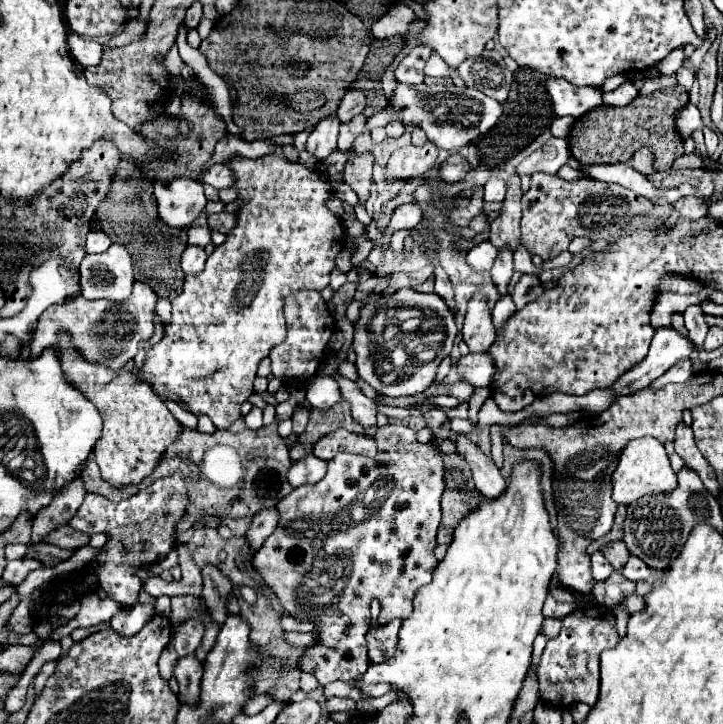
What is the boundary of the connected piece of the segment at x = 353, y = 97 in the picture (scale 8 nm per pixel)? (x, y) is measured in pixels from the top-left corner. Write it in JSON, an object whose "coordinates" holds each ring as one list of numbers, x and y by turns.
{"coordinates":[[348,90,348,92,344,94,338,110,336,110,336,116,338,116,338,120,340,120,342,124,346,124,346,122,350,122,354,116,362,114,364,106,366,106,366,94,364,94,362,90]]}

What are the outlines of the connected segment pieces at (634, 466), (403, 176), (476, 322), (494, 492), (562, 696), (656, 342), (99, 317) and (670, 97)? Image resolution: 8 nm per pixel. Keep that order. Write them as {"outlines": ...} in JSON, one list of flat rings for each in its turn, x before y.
{"outlines":[[[650,436,636,438,622,450,618,468,612,476,612,484,614,484,612,498,618,504,630,504,646,494,666,494,678,486,676,474,670,468,670,460,664,450,664,444,660,444,656,438,650,438]],[[426,142,424,146,404,146,396,150,386,164,386,180,408,180,428,172,438,156,438,146]],[[480,292,468,302,468,312,464,318,462,334,472,354,486,352,496,338,496,330,492,326,492,316,486,306,486,298]],[[462,434,456,438,458,454,468,462,472,470,472,478,476,488,486,500,498,498,506,490,506,480,502,478,500,470,494,466,494,462,482,454,470,440,466,440]],[[582,608,566,616,562,620,560,634,546,644,538,666,540,698,544,702,552,702,554,706,572,706,576,702,594,706,600,688,600,652,604,648,614,648,618,640,620,636,610,608]],[[658,328,652,338,648,356,642,362,636,362,630,370,626,370,626,374,622,374,622,378,612,384,614,390,618,390,618,398,644,390,678,360,690,358,692,350,692,342,674,328]],[[134,282,132,296,122,302,86,300,80,296,70,304,50,306,38,320,38,330,30,344,30,358,38,358,38,354,42,354,46,348,52,348,56,354,60,354,58,334,68,334,72,338,72,346,78,350,78,354,82,354,82,358,86,358,86,362,102,362,104,366,110,366,110,370,120,370,134,360,138,348,152,338,156,300,158,296,148,284]],[[668,88,668,92,654,92,648,96,636,96,628,106,600,106,578,118,576,126,568,134,568,144,572,156,580,164,614,164,628,162,640,148,650,148,654,154,656,172,670,170,672,162,684,154,682,136,676,130,676,114,688,104,688,92,678,88]]]}

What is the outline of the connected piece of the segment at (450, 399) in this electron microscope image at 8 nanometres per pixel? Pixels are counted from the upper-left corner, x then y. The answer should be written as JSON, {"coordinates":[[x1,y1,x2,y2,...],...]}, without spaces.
{"coordinates":[[434,396,434,398,426,398,422,404,434,404,440,408,454,408,460,404,460,400,456,400,454,396]]}

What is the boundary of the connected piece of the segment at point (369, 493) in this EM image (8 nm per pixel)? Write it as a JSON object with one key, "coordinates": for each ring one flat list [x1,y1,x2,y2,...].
{"coordinates":[[386,424,380,426,376,432,376,444,378,444,378,454,374,458,366,458,366,456,358,456,358,454,346,454,340,452,334,460,328,462,328,472,326,476,314,484,314,486,300,486,294,488,292,494,288,494,286,498,282,498,276,504,276,510,280,514,278,526,272,532,272,536,264,542,264,546,256,552,256,556,252,558,252,564,260,576,260,582,264,586,268,586,280,600,284,614,298,618,298,620,314,620,314,624,320,624,320,640,314,646,308,646,298,660,298,668,302,672,308,672,312,676,316,676,316,680,324,686,328,682,334,680,342,680,346,684,352,684,354,680,362,678,362,672,368,670,368,656,366,656,366,630,370,628,370,602,374,598,380,598,382,604,382,614,380,620,390,622,392,618,408,618,412,614,412,600,416,596,416,592,430,582,434,566,438,564,436,556,434,556,434,548,436,548,436,532,440,526,440,498,444,492,444,460,442,454,438,452,436,446,432,444,420,444,416,440,416,432,408,426,394,426,394,424]]}

